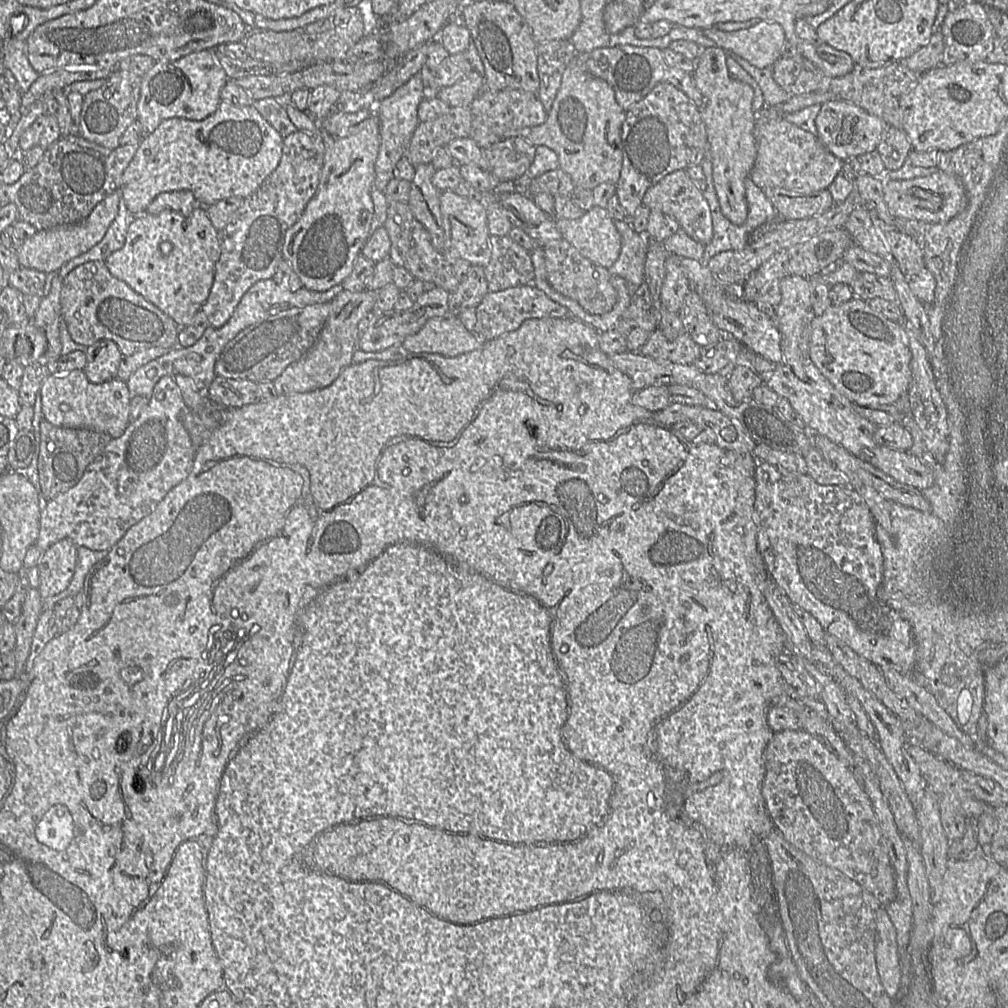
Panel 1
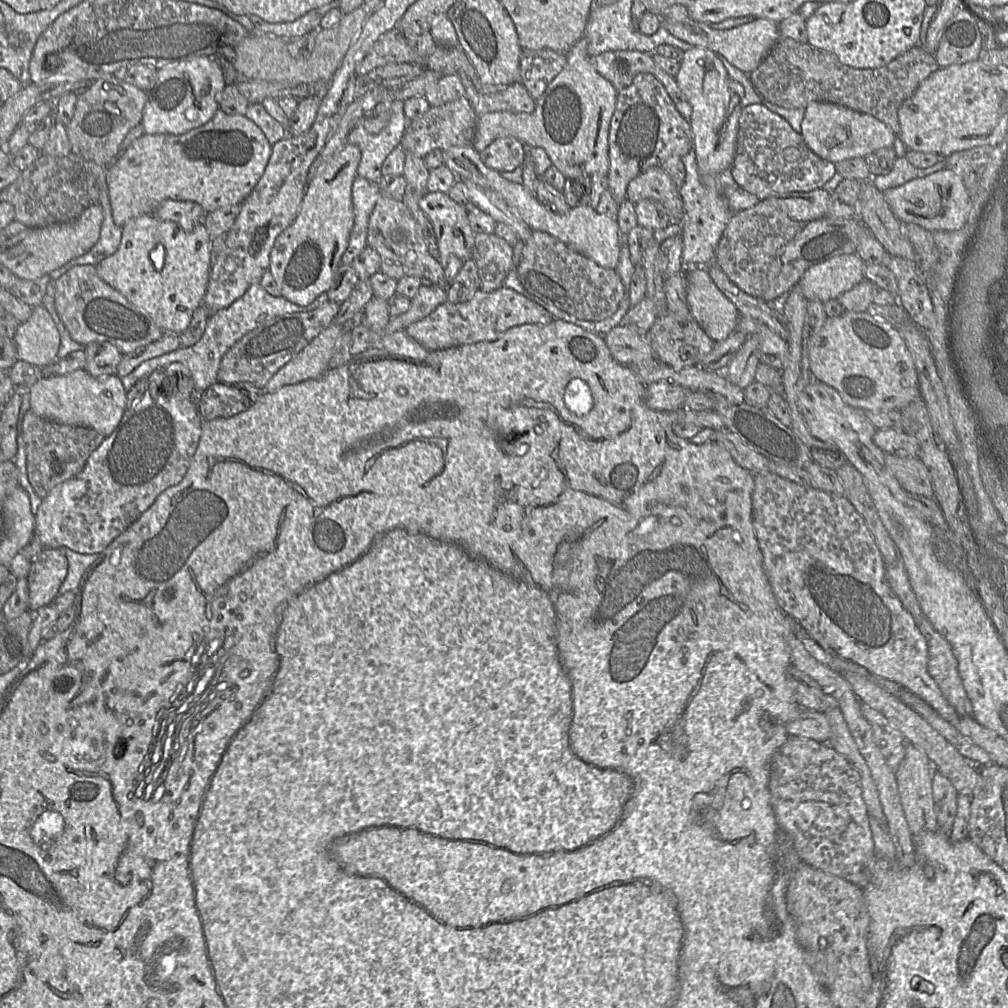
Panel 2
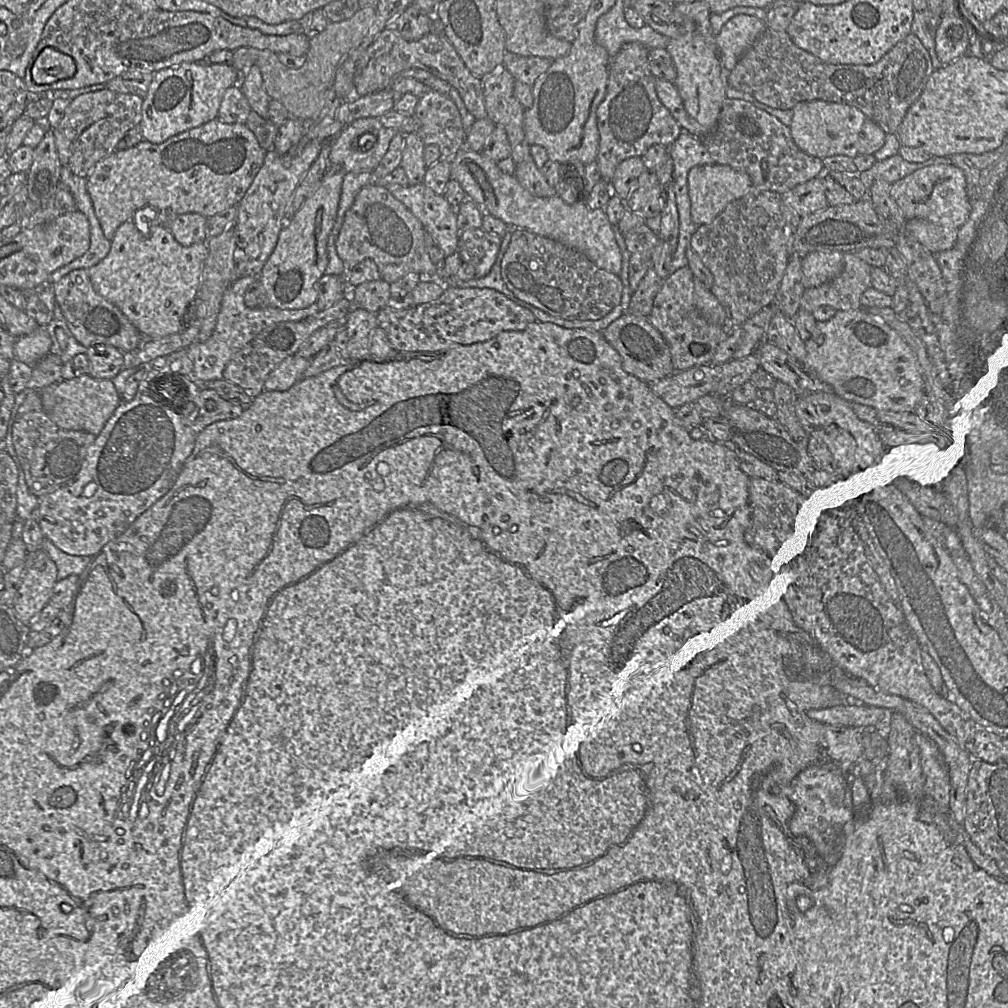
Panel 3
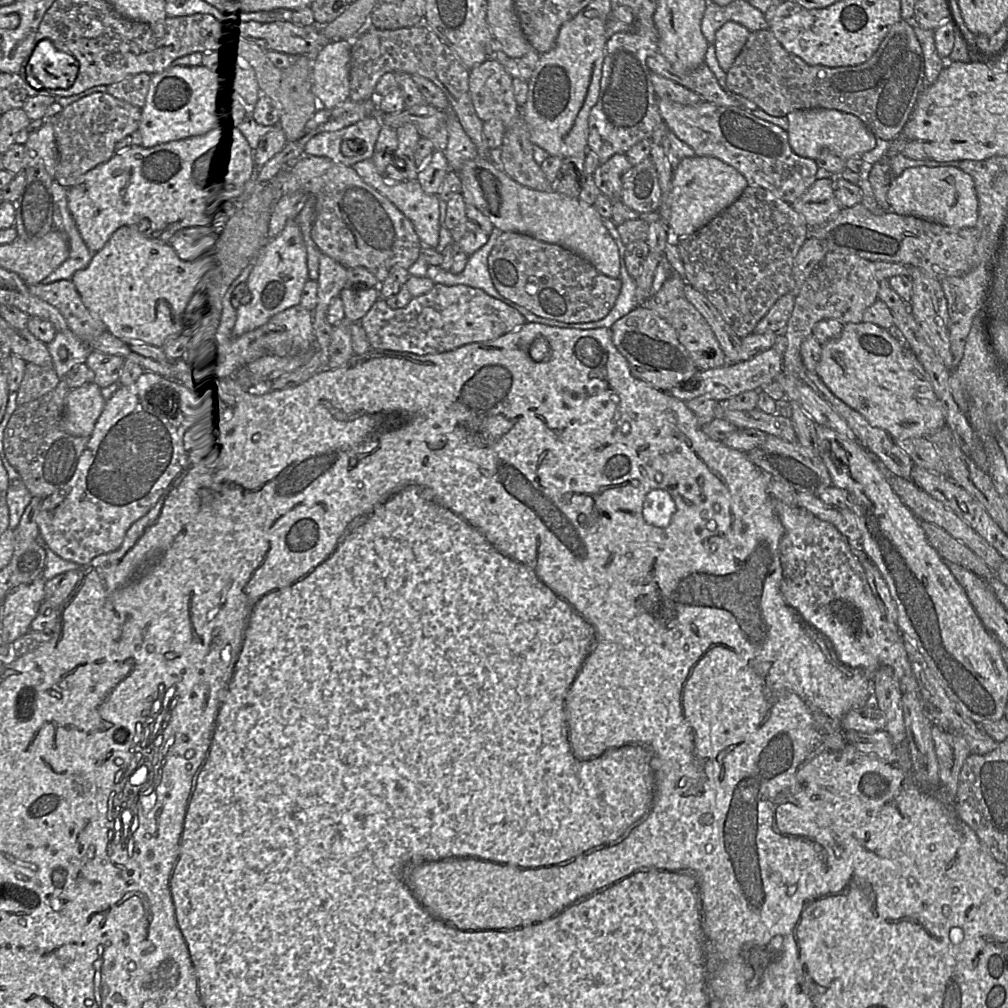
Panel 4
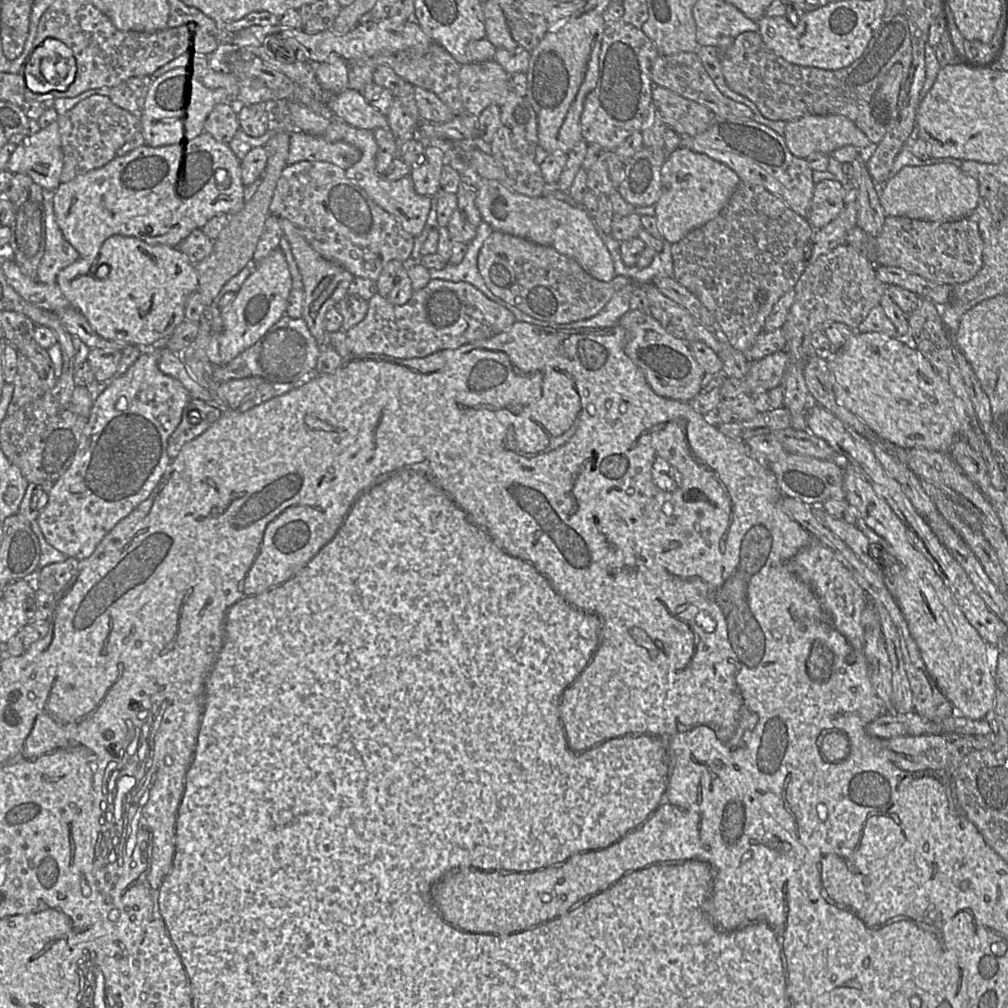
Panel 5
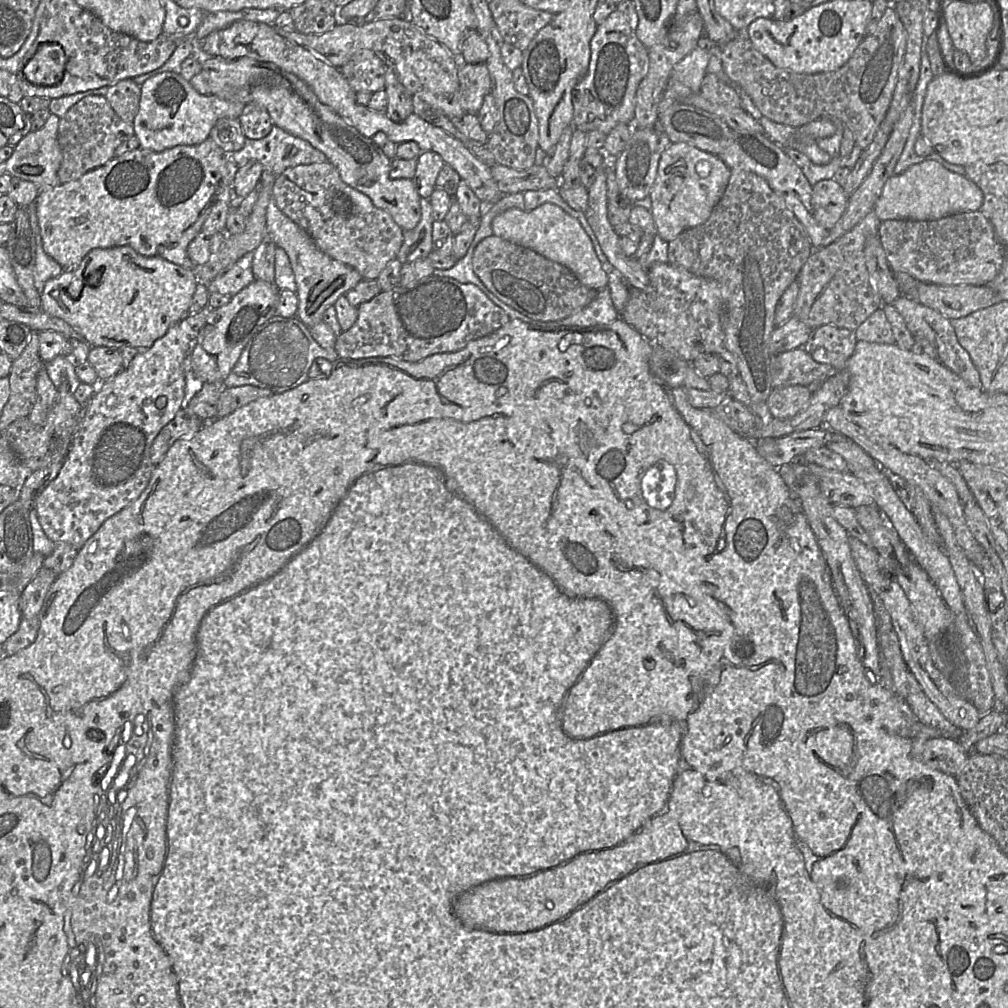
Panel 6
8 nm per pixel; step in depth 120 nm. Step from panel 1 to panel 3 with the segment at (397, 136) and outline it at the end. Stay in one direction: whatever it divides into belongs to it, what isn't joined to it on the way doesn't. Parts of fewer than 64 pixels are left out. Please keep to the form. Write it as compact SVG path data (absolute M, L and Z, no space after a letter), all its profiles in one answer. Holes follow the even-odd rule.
M377 117L359 118L328 140L330 166L339 166L345 172L373 172L397 133L396 129L382 126ZM373 135L373 142L365 138Z

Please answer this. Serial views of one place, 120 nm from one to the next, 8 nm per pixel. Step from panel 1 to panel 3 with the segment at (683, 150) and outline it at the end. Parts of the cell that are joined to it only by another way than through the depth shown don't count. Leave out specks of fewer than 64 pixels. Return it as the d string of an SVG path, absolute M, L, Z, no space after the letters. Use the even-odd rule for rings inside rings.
M638 42L626 43L609 65L606 96L597 109L597 162L602 179L608 184L622 161L642 157L653 145L668 147L682 131L657 96L655 78L649 69L649 51Z

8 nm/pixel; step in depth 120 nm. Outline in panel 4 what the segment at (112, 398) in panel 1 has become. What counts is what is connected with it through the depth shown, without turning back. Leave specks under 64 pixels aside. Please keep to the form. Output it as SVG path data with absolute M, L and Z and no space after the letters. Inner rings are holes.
M94 382L71 389L65 398L62 429L89 438L105 403L101 388Z

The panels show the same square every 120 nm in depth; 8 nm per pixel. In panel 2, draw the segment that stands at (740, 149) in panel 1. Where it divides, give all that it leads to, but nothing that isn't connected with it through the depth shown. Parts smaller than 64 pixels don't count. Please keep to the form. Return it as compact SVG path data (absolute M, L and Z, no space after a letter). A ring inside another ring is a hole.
M697 46L684 51L675 80L692 107L689 121L698 169L704 175L717 175L729 170L736 153L744 87L729 76L719 55Z

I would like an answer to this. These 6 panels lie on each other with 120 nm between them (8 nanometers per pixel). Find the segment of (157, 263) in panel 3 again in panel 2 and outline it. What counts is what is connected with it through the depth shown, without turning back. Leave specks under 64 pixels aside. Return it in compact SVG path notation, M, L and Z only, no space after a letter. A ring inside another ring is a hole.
M141 215L129 220L122 226L122 237L119 248L111 256L103 259L98 265L96 265L96 271L99 277L105 281L112 288L120 292L132 305L138 309L146 312L155 324L164 332L164 334L181 334L189 326L194 311L201 305L203 305L204 296L206 293L210 270L212 266L211 262L211 242L210 237L204 223L198 224L191 232L185 231L179 224L173 221L163 221L158 219L154 215Z

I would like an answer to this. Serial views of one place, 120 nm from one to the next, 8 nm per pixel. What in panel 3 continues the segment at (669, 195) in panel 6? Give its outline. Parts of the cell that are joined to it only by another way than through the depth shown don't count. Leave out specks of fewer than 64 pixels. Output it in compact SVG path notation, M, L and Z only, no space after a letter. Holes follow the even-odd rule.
M725 165L695 166L688 173L691 218L697 227L709 225L731 203L743 198L755 186L751 178Z

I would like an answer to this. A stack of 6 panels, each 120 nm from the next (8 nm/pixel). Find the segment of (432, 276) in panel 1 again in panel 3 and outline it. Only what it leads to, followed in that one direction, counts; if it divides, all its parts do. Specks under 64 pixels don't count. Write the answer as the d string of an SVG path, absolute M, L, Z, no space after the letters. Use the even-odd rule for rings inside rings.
M370 183L364 186L356 195L353 204L346 211L343 224L335 240L337 255L343 261L347 270L356 264L372 259L380 272L381 279L391 284L410 272L428 273L436 277L440 266L435 265L425 249L425 230L421 222L399 200L397 200L381 183Z

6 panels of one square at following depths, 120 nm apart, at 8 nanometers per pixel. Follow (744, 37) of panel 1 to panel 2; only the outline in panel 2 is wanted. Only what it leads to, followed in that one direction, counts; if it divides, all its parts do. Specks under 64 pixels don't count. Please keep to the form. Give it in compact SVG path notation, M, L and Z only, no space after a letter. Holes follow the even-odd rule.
M681 4L672 5L660 18L662 26L674 37L713 51L745 74L750 74L760 65L780 38L778 25L766 18L756 18L728 30L715 30L707 23L690 18L686 7Z

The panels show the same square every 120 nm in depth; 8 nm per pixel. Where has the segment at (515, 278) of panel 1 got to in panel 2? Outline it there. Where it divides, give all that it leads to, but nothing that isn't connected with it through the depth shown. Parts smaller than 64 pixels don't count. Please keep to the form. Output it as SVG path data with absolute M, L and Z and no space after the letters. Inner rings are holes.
M494 233L475 235L472 259L478 268L481 290L491 292L503 286L515 267L513 255L513 246Z

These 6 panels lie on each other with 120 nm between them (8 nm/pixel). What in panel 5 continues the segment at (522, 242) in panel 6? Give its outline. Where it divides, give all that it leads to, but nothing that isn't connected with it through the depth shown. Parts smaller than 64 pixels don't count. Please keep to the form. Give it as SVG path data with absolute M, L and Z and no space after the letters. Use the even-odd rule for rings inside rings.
M475 177L475 205L484 222L494 231L504 232L533 243L549 246L574 259L593 278L609 282L615 278L613 260L594 220L585 209L576 208L552 196L529 197L503 186L496 180Z

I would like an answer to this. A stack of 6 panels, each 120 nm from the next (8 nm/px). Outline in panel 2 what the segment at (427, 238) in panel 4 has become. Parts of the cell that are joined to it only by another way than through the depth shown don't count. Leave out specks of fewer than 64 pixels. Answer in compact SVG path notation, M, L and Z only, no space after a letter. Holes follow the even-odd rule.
M427 192L420 200L419 207L430 219L439 249L439 262L443 268L448 260L456 256L461 260L472 259L472 251L475 243L475 233L468 221L467 209L452 200L447 193Z

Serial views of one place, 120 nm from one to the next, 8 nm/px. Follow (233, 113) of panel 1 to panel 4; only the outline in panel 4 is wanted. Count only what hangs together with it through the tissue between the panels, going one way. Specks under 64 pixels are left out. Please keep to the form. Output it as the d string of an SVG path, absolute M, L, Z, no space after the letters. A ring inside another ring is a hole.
M212 127L204 134L191 136L185 139L170 141L162 143L151 148L145 148L141 145L131 146L126 148L124 151L115 152L114 155L106 162L97 165L91 170L87 171L76 182L68 187L68 209L76 223L77 229L81 235L86 246L93 252L99 251L105 243L108 241L110 236L121 226L137 226L143 220L147 219L150 222L148 230L142 232L144 235L151 239L156 239L162 242L169 242L170 238L178 230L194 226L204 225L213 219L213 216L218 213L224 207L231 207L239 199L241 194L246 188L248 181L252 176L255 177L256 165L254 162L253 150L248 145L247 139L239 133L237 129L229 127L229 131L221 130L216 127Z

